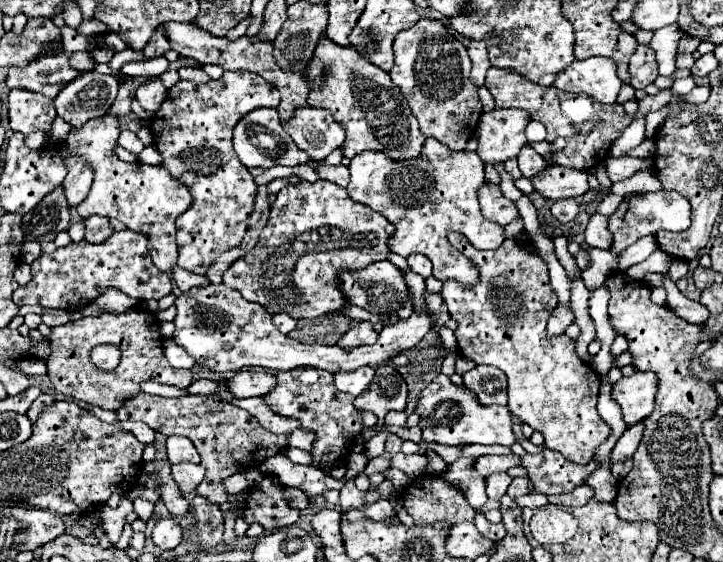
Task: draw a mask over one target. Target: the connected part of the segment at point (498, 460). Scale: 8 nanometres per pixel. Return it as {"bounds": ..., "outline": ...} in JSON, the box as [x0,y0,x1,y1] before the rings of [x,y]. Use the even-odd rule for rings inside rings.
{"bounds":[473,454,521,478],"outline":[[[509,454],[509,456],[479,456],[479,458],[475,458],[473,468],[475,468],[477,474],[487,478],[493,472],[503,472],[503,470],[509,470],[513,466],[519,466],[519,464],[521,464],[521,458],[515,456],[515,454]]]}

